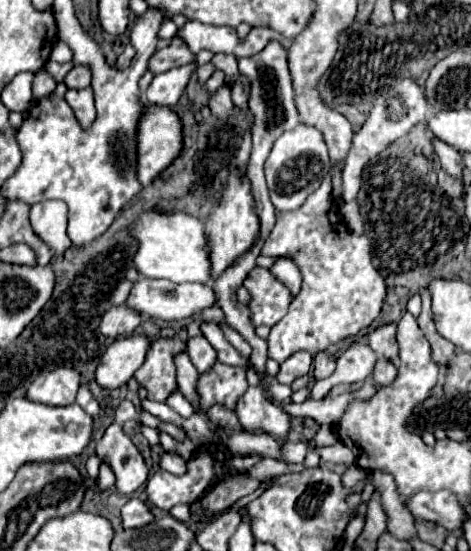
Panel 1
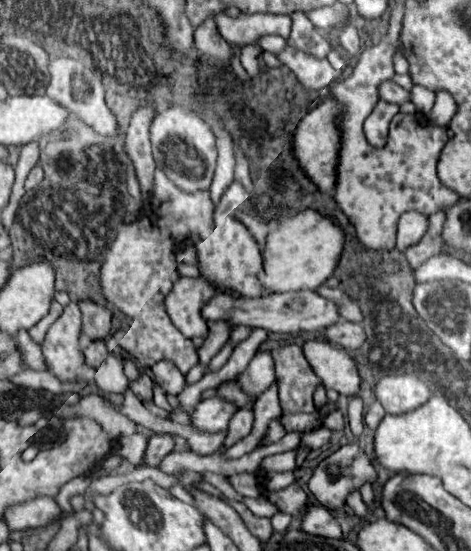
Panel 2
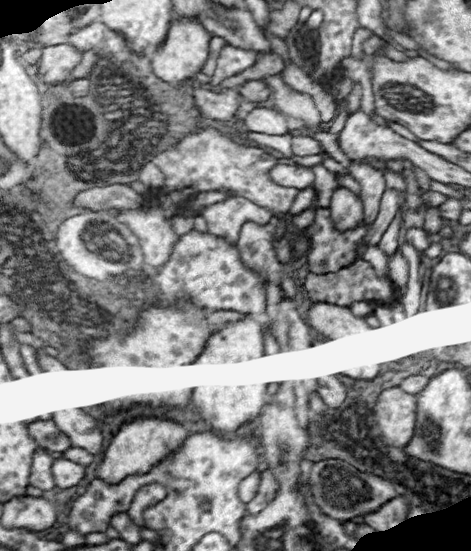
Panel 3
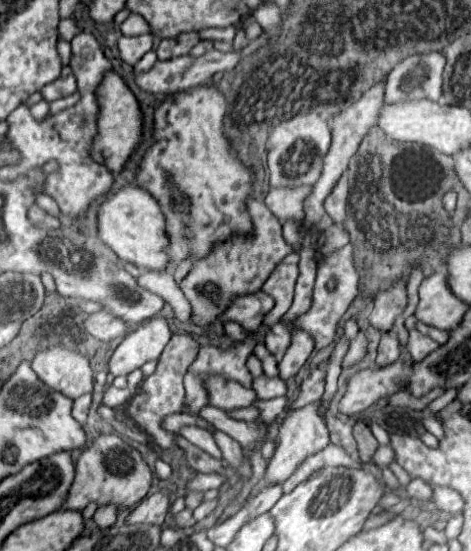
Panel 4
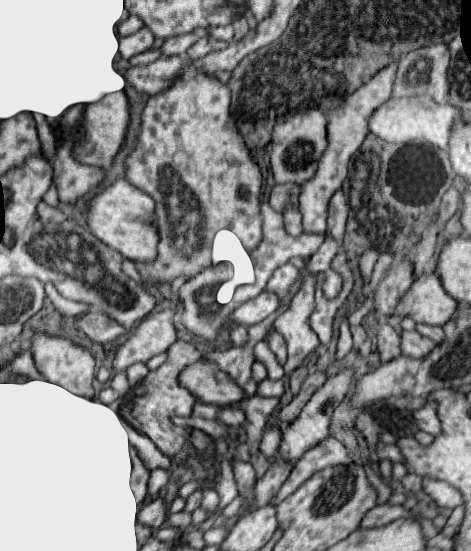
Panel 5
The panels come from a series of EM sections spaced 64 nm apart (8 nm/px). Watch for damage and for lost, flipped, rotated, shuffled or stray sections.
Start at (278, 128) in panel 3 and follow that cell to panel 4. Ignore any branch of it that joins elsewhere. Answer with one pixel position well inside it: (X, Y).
(358, 346)

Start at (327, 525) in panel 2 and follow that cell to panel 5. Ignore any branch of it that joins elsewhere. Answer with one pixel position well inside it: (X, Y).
(153, 515)

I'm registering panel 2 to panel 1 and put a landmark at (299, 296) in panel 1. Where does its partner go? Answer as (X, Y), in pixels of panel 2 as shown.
(162, 307)

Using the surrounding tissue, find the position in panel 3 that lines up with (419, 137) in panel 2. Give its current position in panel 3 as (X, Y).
(172, 532)

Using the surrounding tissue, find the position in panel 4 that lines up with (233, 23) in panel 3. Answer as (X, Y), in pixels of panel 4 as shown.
(455, 363)

